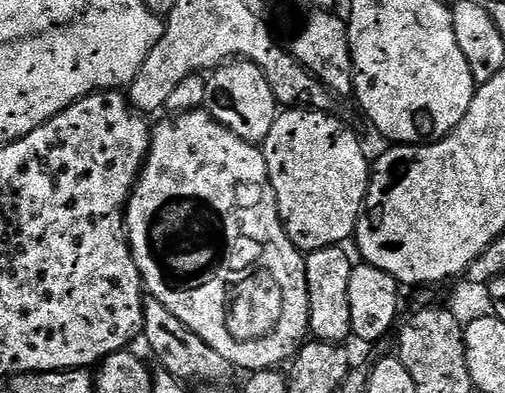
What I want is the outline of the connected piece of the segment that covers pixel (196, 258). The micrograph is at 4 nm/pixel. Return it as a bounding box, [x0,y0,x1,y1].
[126,108,310,372]

